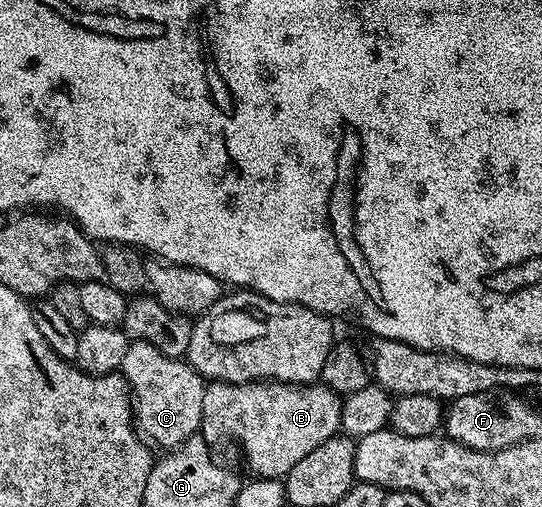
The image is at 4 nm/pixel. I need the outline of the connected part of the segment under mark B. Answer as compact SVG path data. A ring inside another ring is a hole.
M222 380L207 383L200 435L207 444L234 439L242 447L242 456L254 478L285 478L320 442L328 442L339 431L342 402L338 393L321 382L279 384L255 382L226 384Z

